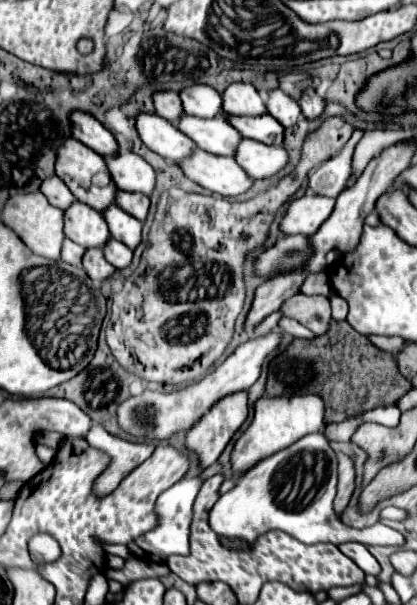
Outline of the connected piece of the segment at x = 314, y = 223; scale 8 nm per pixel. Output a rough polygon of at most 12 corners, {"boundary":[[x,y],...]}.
{"boundary":[[304,195],[292,201],[280,227],[312,235],[336,199]]}

